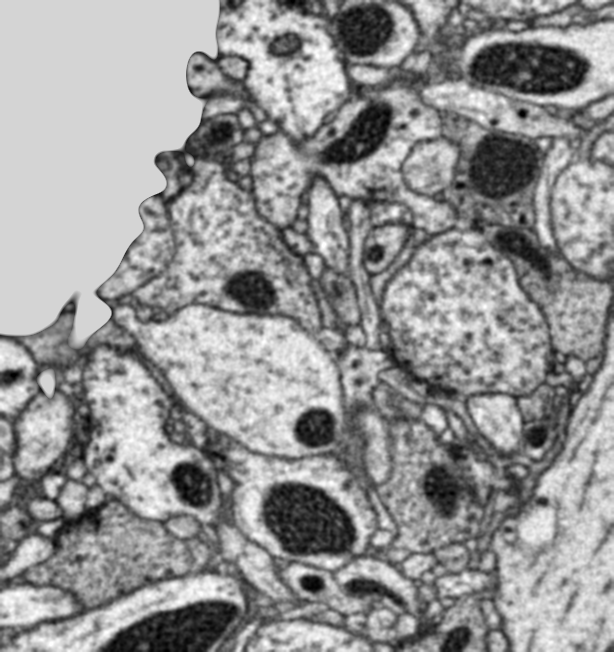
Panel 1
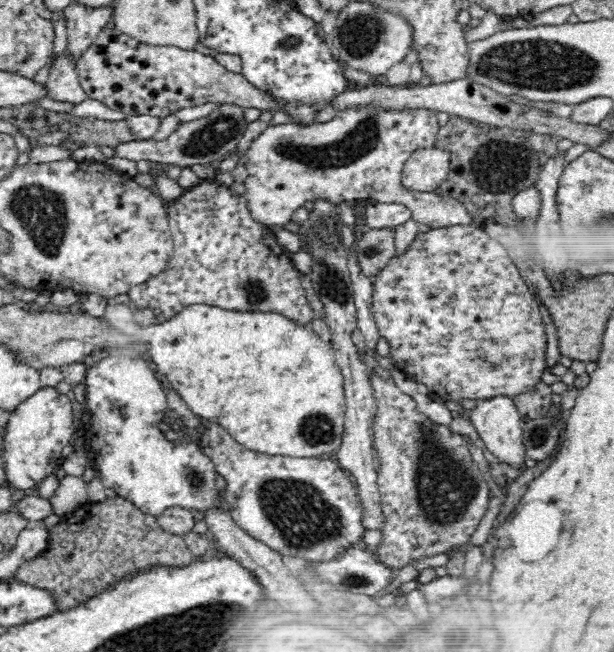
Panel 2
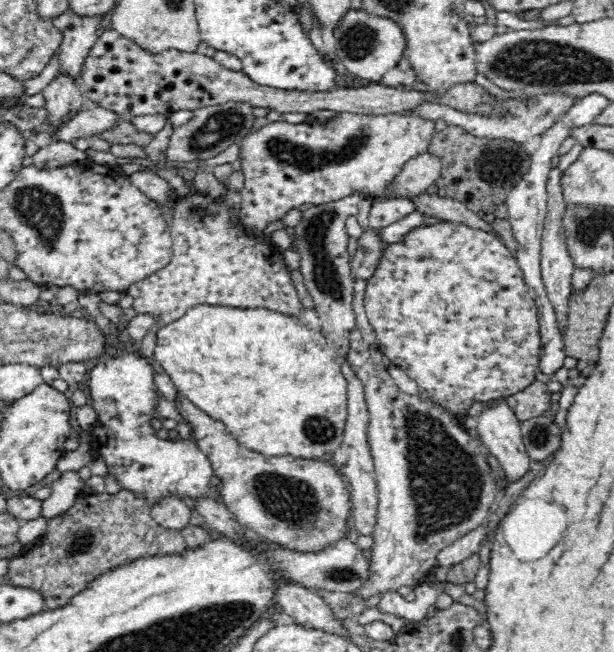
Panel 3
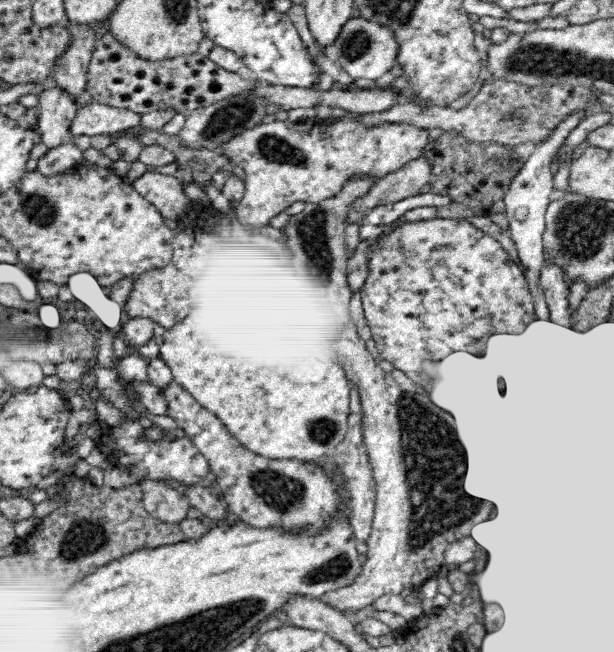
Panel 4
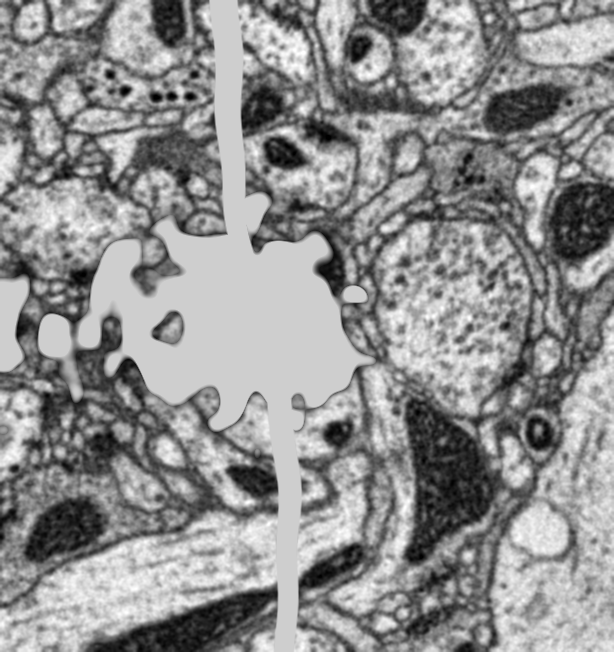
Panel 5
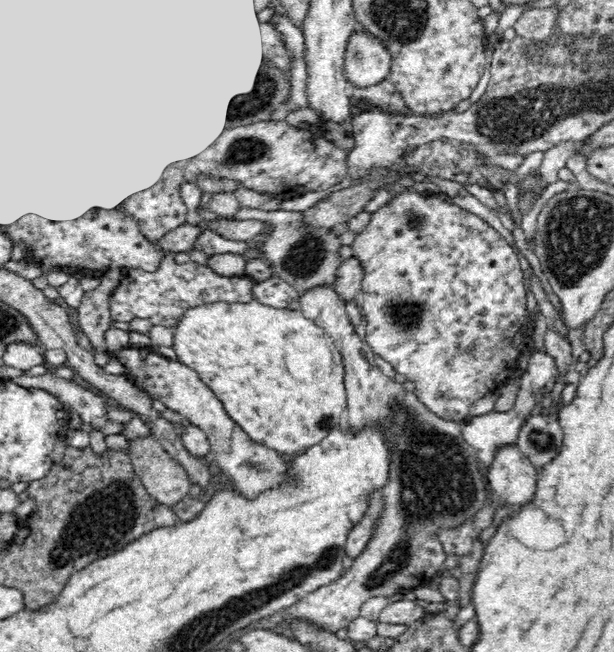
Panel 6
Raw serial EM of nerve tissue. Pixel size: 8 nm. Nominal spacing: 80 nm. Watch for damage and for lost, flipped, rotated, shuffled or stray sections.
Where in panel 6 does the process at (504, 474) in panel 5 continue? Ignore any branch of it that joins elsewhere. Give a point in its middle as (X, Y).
(513, 476)

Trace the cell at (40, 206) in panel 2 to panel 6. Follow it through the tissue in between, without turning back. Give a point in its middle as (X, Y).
(73, 229)

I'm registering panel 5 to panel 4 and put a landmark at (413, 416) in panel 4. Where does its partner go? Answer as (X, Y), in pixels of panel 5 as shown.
(422, 420)

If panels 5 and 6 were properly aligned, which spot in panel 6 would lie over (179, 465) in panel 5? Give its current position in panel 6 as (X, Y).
(203, 459)

